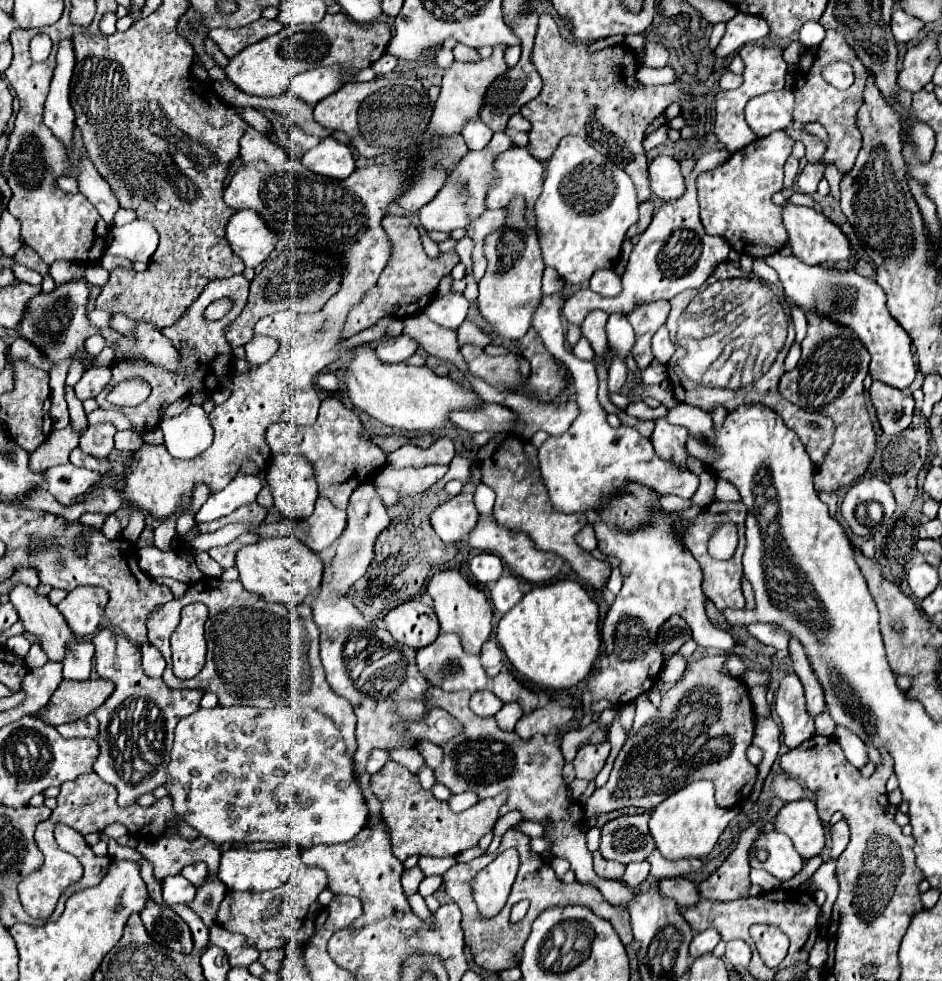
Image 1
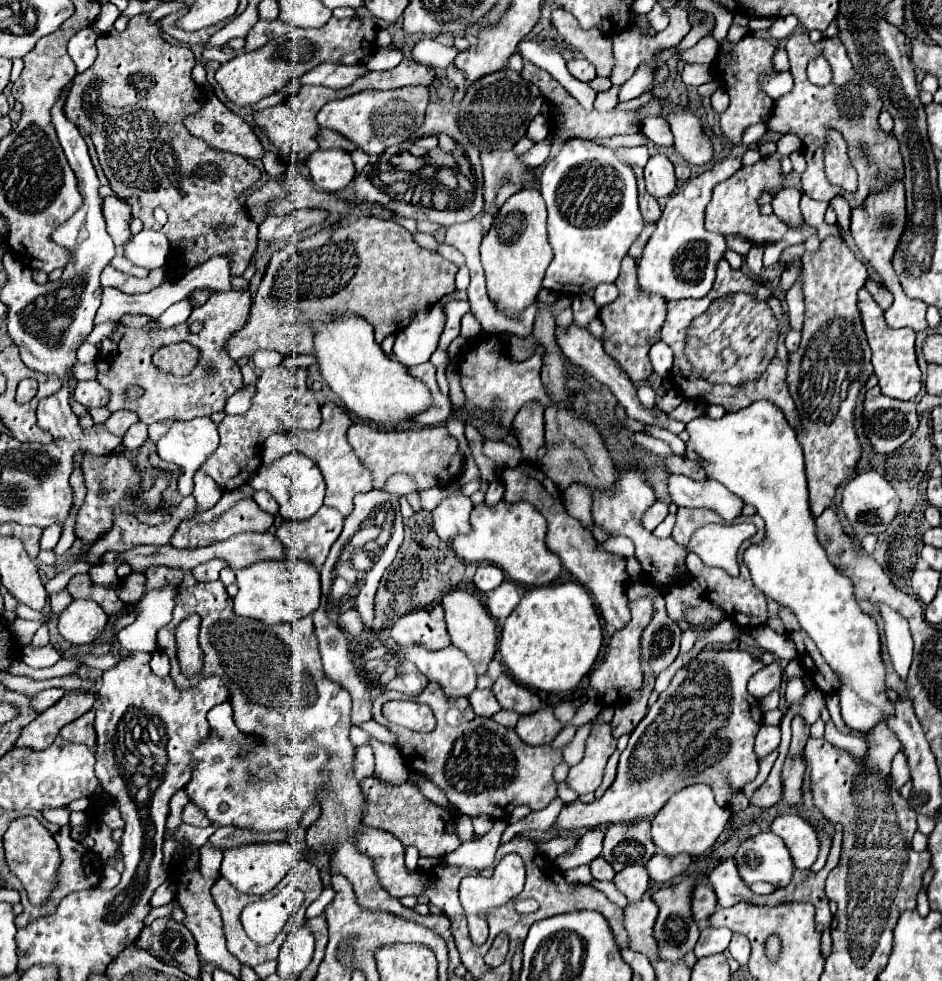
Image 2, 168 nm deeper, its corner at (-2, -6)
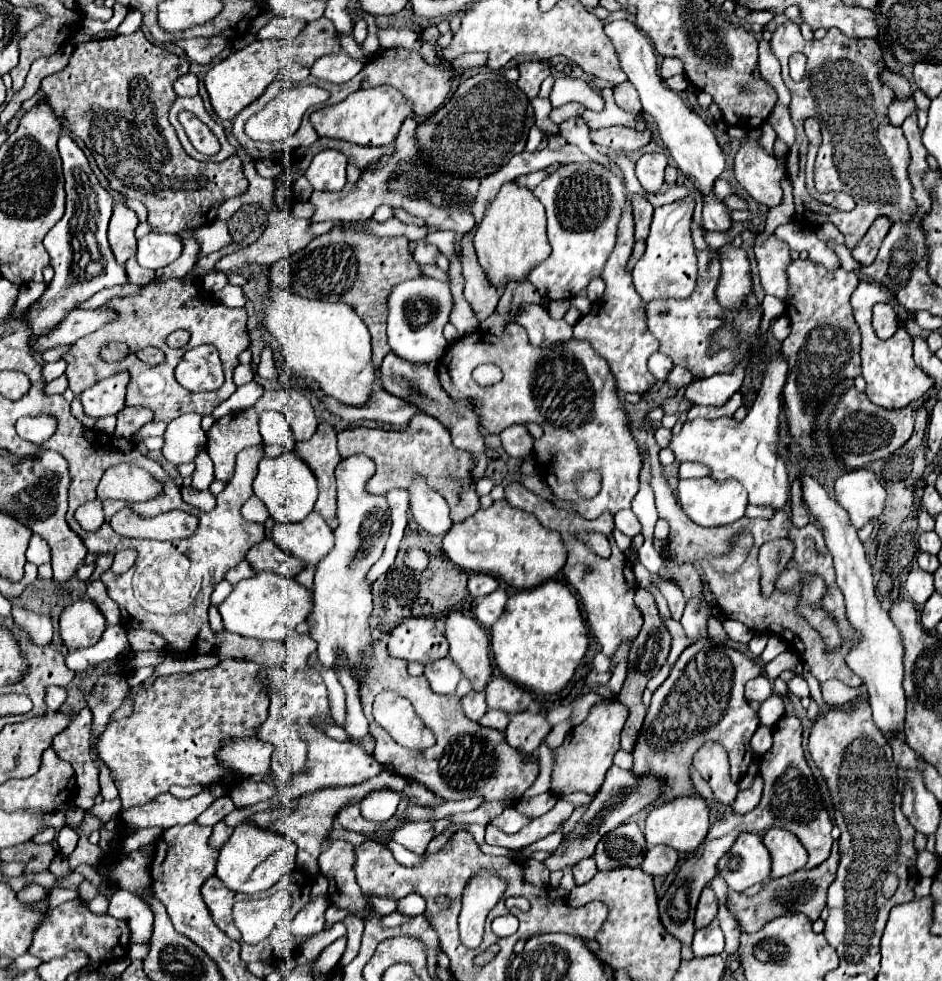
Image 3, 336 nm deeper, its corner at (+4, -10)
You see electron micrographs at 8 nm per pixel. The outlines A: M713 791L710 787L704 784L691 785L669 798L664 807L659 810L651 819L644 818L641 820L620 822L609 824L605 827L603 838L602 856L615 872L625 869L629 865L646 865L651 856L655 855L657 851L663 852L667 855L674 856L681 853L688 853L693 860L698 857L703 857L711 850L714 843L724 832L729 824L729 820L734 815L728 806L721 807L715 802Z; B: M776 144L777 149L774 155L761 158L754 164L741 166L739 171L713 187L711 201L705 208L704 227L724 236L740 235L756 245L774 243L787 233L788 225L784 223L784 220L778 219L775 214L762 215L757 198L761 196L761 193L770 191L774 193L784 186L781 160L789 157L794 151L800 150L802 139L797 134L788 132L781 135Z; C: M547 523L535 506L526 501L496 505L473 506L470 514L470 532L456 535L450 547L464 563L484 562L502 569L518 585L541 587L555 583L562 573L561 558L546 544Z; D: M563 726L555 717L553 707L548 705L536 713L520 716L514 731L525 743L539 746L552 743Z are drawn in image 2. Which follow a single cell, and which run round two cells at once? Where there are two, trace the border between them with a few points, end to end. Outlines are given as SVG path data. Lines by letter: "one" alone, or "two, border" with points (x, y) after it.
A: two, border (650, 819), (649, 832), (652, 843), (657, 850)
B: one
C: one
D: one

